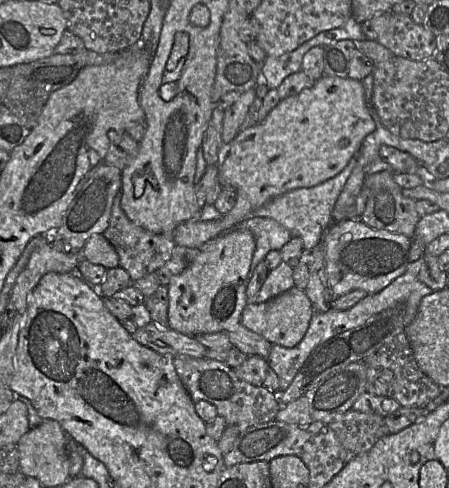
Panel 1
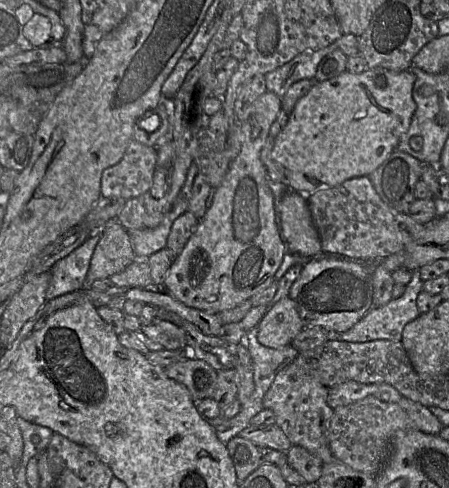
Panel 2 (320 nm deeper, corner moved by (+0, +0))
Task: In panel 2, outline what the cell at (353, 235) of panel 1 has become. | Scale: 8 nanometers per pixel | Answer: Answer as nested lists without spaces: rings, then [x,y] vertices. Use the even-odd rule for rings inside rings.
[[[321,254],[306,260],[288,296],[296,302],[304,328],[317,327],[340,334],[350,330],[372,308],[373,277],[358,261]]]

